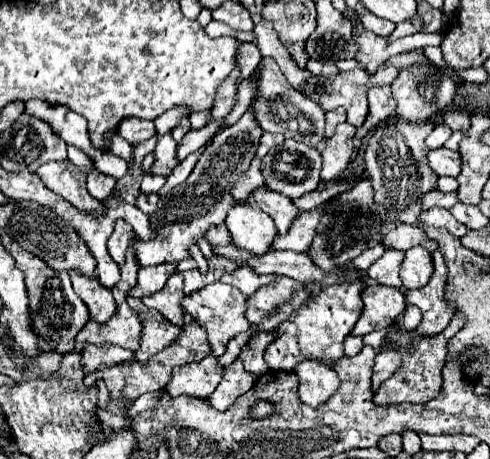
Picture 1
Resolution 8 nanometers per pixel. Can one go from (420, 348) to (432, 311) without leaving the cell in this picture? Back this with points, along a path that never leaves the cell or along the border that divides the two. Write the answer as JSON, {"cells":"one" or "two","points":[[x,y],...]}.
{"cells":"two","points":[[413,332],[411,333],[412,338],[434,337],[449,326],[454,314]]}

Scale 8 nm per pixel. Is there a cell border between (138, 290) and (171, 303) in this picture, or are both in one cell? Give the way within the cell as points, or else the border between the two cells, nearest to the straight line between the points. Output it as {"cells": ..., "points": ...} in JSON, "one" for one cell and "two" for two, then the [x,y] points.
{"cells":"two","points":[[141,298],[151,296],[153,293],[163,289],[169,277],[176,272]]}

